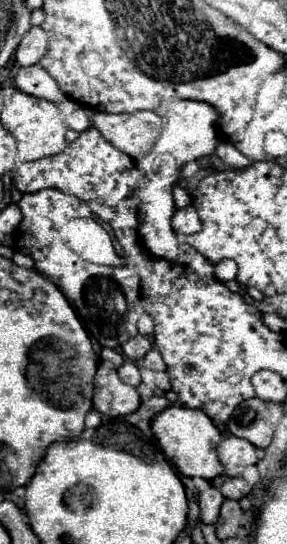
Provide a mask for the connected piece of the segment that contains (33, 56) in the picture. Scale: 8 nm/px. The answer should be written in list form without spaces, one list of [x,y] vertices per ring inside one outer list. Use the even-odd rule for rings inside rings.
[[[32,27],[32,31],[22,39],[16,61],[20,65],[36,65],[48,53],[48,35],[42,27]]]

